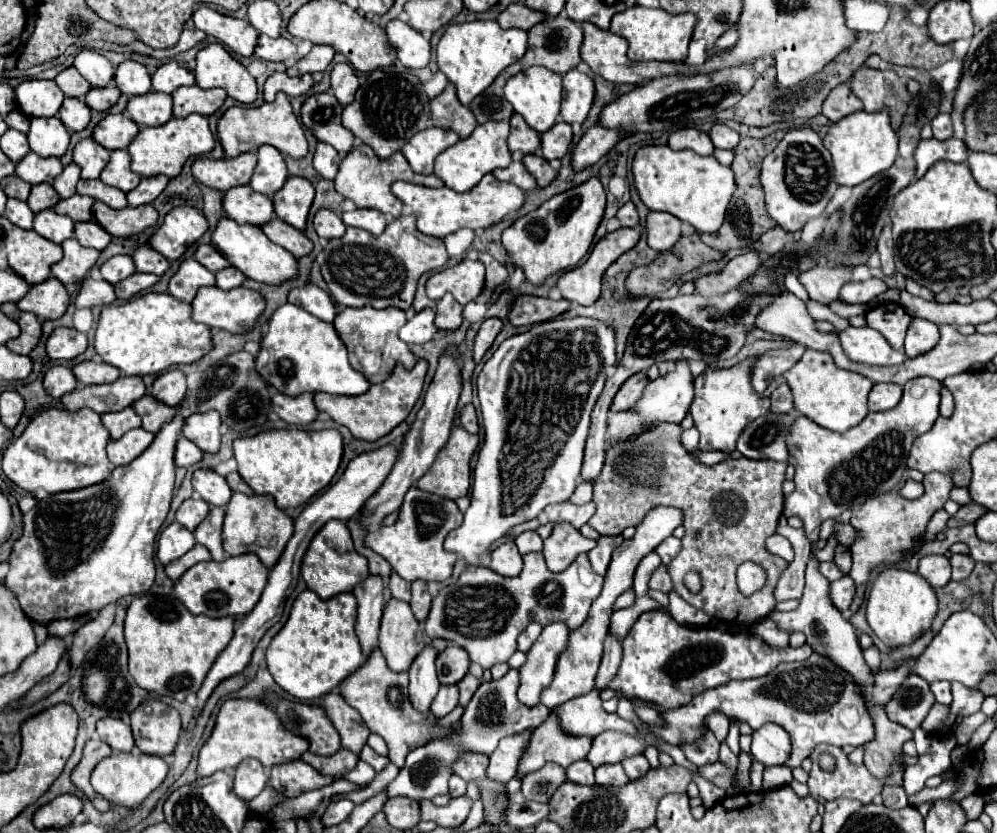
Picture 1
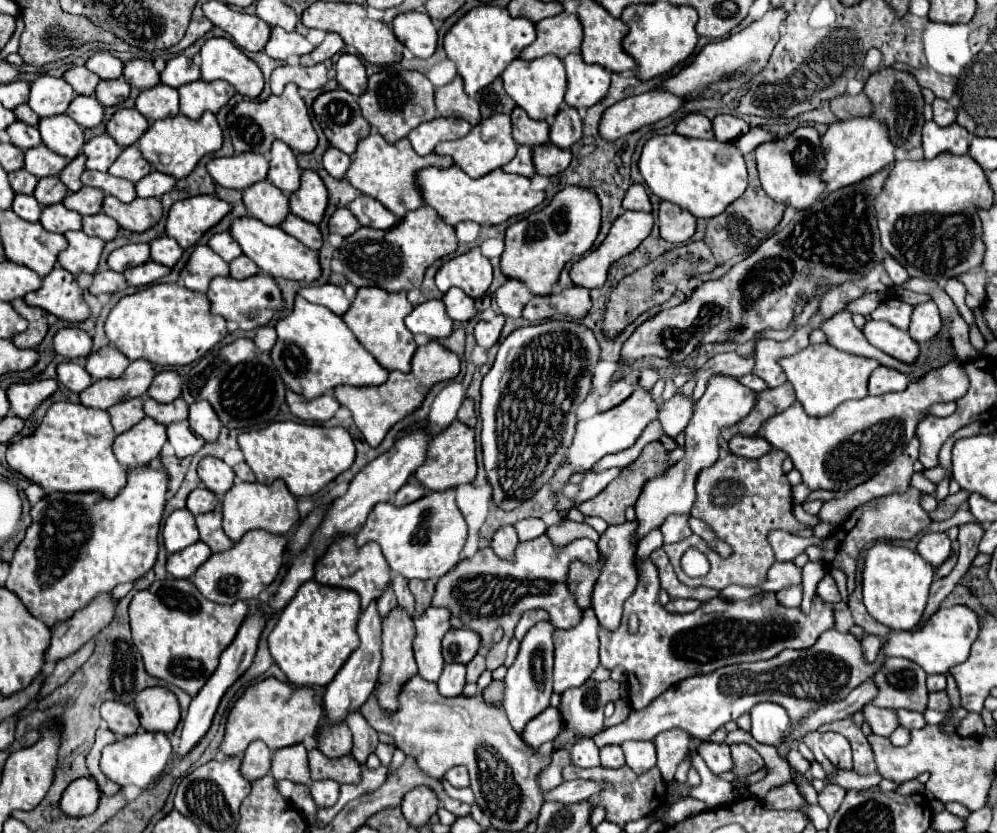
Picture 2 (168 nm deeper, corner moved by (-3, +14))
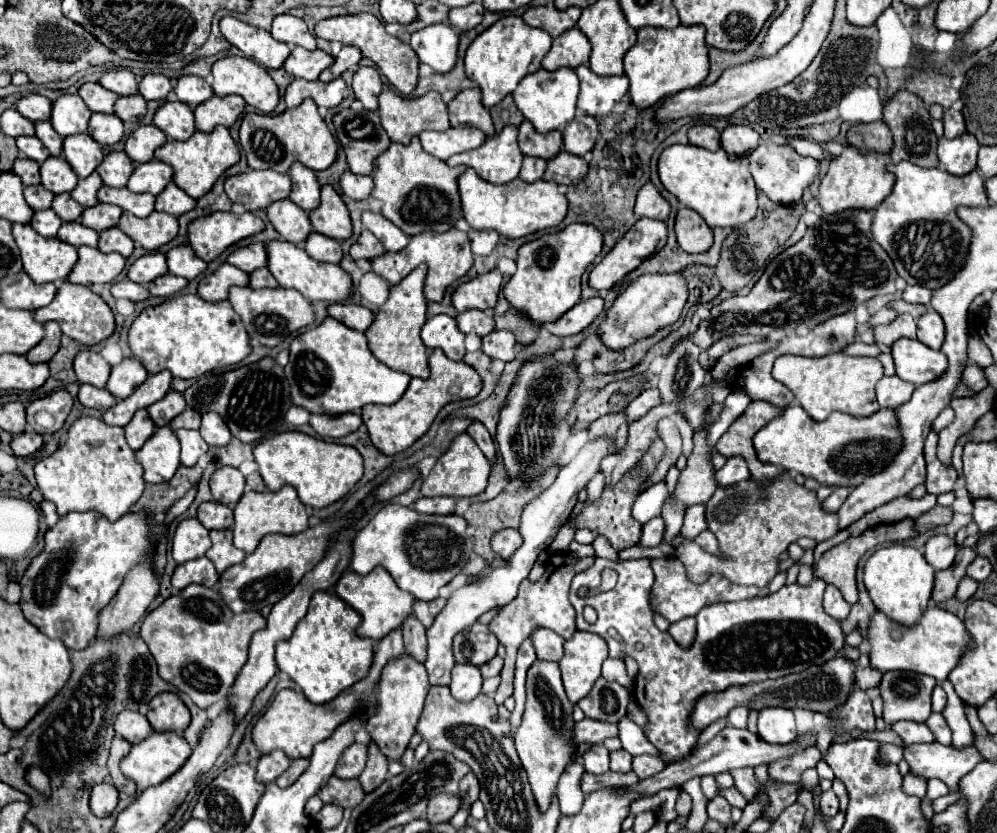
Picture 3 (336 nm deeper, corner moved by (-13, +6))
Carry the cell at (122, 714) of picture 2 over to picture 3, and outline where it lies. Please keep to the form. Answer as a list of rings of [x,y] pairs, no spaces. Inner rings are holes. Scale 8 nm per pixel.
[[[124,710],[118,714],[118,718],[114,722],[114,730],[118,736],[128,740],[130,744],[138,744],[152,732],[152,726],[144,714]]]

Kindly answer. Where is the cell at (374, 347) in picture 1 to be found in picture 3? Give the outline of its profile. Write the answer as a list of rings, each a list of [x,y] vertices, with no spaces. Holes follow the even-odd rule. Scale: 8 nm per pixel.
[[[420,264],[412,272],[412,276],[406,276],[400,284],[392,286],[388,302],[378,310],[372,328],[368,328],[364,332],[366,338],[368,338],[368,346],[370,346],[372,354],[380,362],[384,362],[392,370],[406,372],[406,374],[418,376],[418,378],[428,378],[430,376],[428,352],[426,352],[426,346],[420,338],[420,330],[426,322],[426,306],[428,306],[428,300],[424,296],[426,274],[428,274],[428,266]]]

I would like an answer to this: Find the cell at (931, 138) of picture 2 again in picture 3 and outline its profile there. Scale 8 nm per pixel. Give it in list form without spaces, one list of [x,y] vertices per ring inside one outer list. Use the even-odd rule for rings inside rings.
[[[962,134],[954,140],[940,138],[938,142],[938,158],[940,168],[954,176],[966,176],[976,168],[976,154],[978,154],[978,140],[972,134]]]

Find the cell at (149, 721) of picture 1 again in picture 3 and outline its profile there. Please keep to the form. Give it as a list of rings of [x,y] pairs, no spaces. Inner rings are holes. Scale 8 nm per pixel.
[[[160,692],[160,696],[154,696],[150,700],[150,710],[148,710],[148,720],[154,730],[158,732],[182,732],[190,724],[190,710],[186,704],[172,692]]]

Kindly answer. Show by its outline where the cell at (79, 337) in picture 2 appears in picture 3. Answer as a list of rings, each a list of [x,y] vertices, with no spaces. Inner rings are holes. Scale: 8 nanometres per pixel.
[[[84,350],[74,360],[74,372],[80,384],[92,384],[96,388],[104,388],[110,376],[110,364],[92,350]]]

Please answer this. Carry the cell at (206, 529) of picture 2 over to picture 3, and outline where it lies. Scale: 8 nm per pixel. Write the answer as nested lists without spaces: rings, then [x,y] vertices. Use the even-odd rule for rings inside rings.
[[[212,530],[210,540],[212,540],[212,548],[206,552],[206,558],[212,560],[218,574],[222,574],[226,568],[240,564],[244,560],[246,554],[232,544],[230,530]]]

